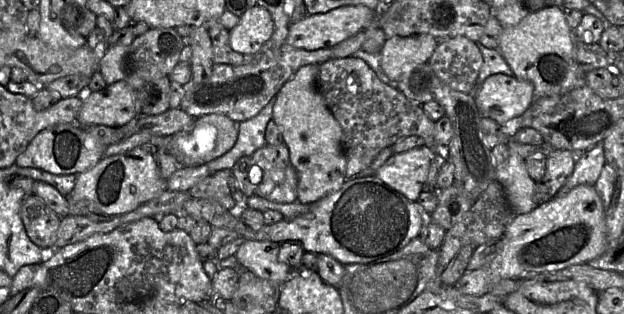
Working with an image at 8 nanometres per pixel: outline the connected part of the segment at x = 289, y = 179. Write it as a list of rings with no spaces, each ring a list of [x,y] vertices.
[[[285,143],[273,146],[265,144],[256,150],[252,156],[253,173],[261,178],[254,194],[277,203],[293,203],[297,201],[298,178],[290,162],[289,149]]]

